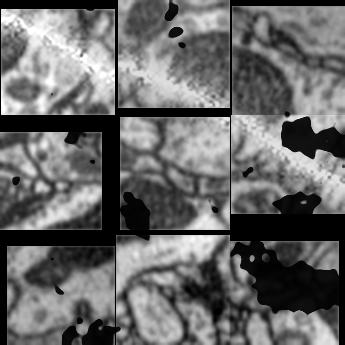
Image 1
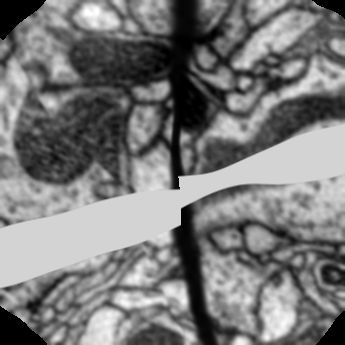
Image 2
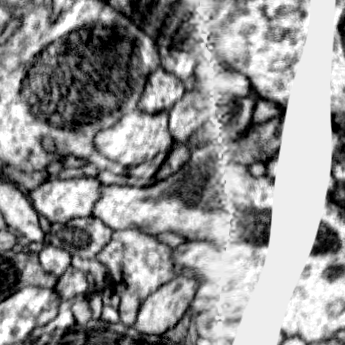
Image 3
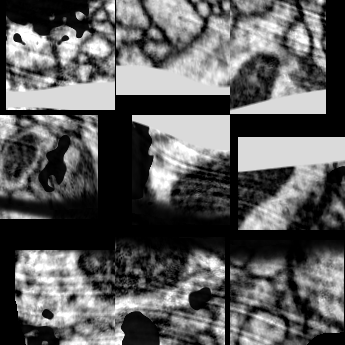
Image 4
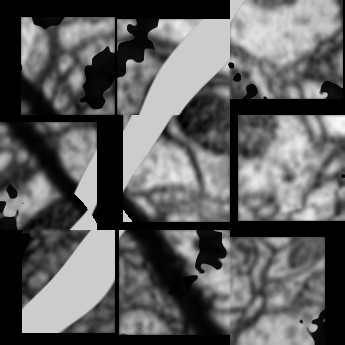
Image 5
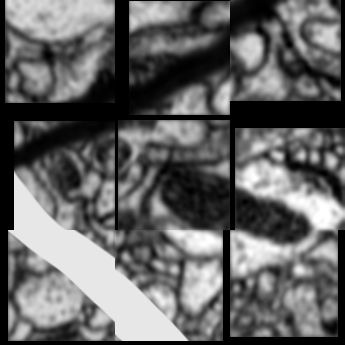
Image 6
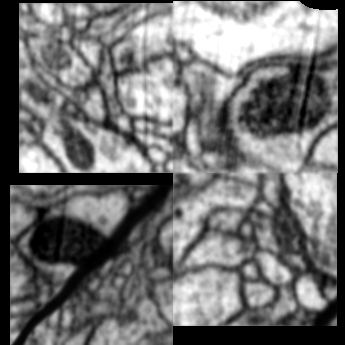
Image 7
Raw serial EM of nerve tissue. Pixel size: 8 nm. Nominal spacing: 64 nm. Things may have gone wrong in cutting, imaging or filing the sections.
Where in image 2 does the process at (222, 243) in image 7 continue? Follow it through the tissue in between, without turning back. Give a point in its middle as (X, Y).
(144, 119)

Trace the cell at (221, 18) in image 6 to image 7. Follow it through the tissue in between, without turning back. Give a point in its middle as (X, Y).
(196, 173)

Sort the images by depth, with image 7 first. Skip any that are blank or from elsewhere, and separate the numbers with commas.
7, 5, 6, 4, 1, 3, 2

